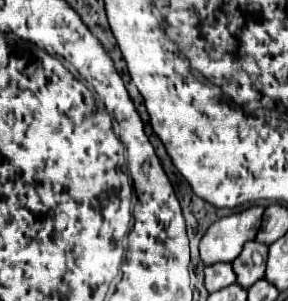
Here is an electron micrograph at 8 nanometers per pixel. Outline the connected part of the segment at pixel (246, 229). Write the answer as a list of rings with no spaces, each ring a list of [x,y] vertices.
[[[252,205],[240,213],[222,217],[220,221],[212,223],[200,241],[200,259],[206,265],[234,261],[240,255],[244,243],[256,237],[262,223],[262,213],[262,205]]]

